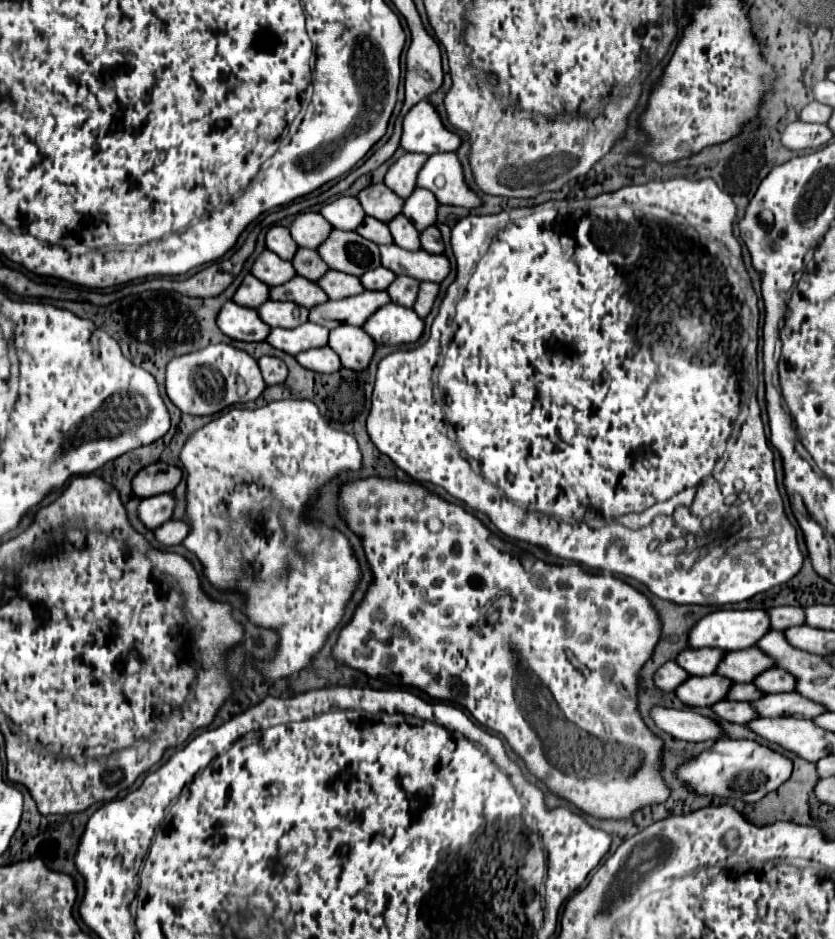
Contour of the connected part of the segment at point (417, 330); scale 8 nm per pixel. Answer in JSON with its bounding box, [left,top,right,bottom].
[362,304,424,344]

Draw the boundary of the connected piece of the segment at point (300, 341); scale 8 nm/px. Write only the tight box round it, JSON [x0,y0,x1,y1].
[266,322,328,356]

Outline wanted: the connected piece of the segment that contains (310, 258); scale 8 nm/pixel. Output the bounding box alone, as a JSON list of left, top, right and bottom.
[290,248,328,282]

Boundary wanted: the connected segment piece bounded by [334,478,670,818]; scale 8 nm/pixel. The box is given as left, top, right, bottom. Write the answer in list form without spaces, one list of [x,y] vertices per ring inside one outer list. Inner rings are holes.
[[[386,478],[356,480],[342,488],[340,510],[346,516],[348,526],[364,540],[364,550],[366,550],[370,568],[374,572],[374,582],[366,598],[358,606],[358,612],[354,612],[354,618],[350,620],[350,624],[346,624],[340,632],[340,638],[334,646],[334,658],[338,662],[358,668],[366,672],[368,676],[384,676],[386,668],[390,668],[394,674],[398,674],[404,680],[406,686],[420,688],[436,700],[446,700],[446,702],[464,706],[482,726],[502,734],[506,742],[512,746],[512,750],[526,762],[530,772],[536,774],[540,780],[544,780],[550,790],[554,790],[556,794],[560,794],[562,798],[570,800],[580,810],[596,818],[626,818],[642,806],[658,804],[668,798],[670,792],[664,786],[662,778],[658,776],[662,742],[646,728],[646,724],[642,722],[636,710],[636,694],[638,694],[636,676],[640,668],[644,666],[644,662],[648,660],[648,656],[652,656],[652,648],[656,646],[656,640],[660,638],[660,620],[656,612],[652,612],[652,604],[648,602],[644,594],[624,584],[622,580],[614,578],[612,574],[588,571],[574,562],[565,561],[563,565],[546,564],[542,560],[522,562],[522,556],[512,552],[514,550],[512,544],[504,542],[496,534],[492,534],[488,528],[484,528],[484,524],[476,516],[464,512],[464,508],[456,504],[450,504],[438,498],[436,494],[428,494],[418,484],[406,484],[406,482],[396,482]],[[568,652],[576,658],[578,666],[572,662]],[[582,666],[588,668],[588,674],[580,670]],[[628,756],[630,758],[634,756],[634,766],[630,762],[630,772],[624,772],[628,764]]]

